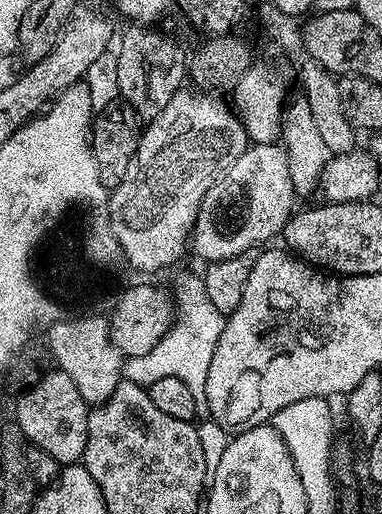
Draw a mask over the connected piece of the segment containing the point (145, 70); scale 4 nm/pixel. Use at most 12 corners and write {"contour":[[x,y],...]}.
{"contour":[[157,27],[121,37],[115,89],[154,121],[187,81],[187,53]]}

